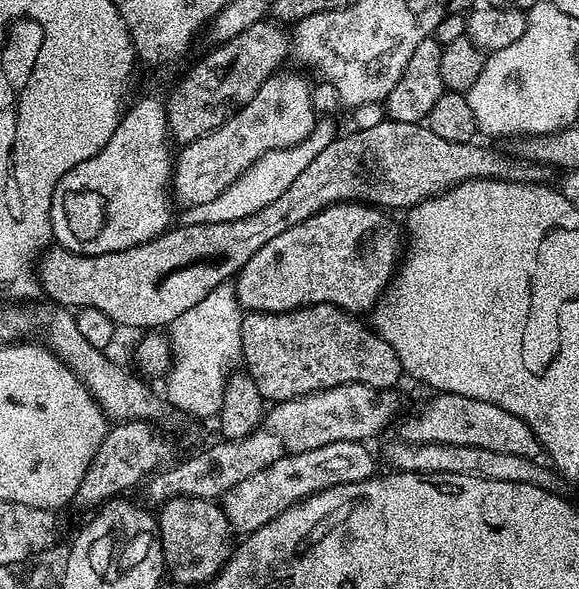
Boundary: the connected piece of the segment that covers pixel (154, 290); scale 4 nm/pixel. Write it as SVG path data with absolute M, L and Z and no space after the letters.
M381 120L375 126L366 126L363 130L354 130L351 134L344 133L341 136L334 138L328 147L324 148L324 152L320 152L316 156L316 160L309 164L300 176L296 177L291 185L272 204L261 208L258 212L252 213L244 219L232 220L228 223L214 223L214 224L192 224L191 226L175 225L173 228L166 231L164 234L152 239L150 242L144 243L142 246L129 246L127 250L107 250L105 252L85 252L86 254L78 254L77 249L67 248L65 245L57 246L51 244L46 247L44 257L37 263L36 273L38 275L38 285L41 293L47 294L51 303L67 308L100 308L100 312L105 312L111 320L114 321L115 327L122 328L122 326L135 326L138 332L154 332L159 328L169 327L176 320L176 316L180 316L183 312L188 312L188 308L192 308L196 304L200 304L200 300L204 300L204 296L208 296L208 292L212 292L212 288L229 283L231 279L237 275L244 264L248 264L248 260L256 252L260 252L260 248L264 248L264 244L268 244L268 240L280 236L280 232L288 232L288 228L296 228L296 224L300 224L304 220L308 220L316 212L320 212L325 206L335 206L337 202L360 202L369 204L379 208L389 208L391 211L402 210L401 212L409 211L410 207L418 206L424 200L434 197L435 194L442 194L446 190L452 189L453 186L458 186L468 179L474 178L498 178L502 182L524 183L526 185L545 185L551 183L552 174L554 174L553 167L540 164L539 162L525 161L522 158L516 158L513 155L500 154L490 148L480 146L478 142L453 142L452 140L444 140L441 136L436 136L436 132L432 132L429 126L420 122L392 122L389 120Z

